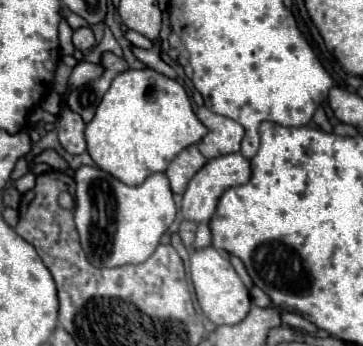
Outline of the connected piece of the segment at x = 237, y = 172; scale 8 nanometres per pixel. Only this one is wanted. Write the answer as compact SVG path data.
M229 153L229 155L215 157L215 159L207 161L195 173L195 177L187 185L187 191L183 193L183 205L181 205L181 209L183 209L185 219L191 219L195 223L209 221L211 215L213 215L213 211L215 211L215 201L223 195L223 191L229 189L229 187L235 187L235 185L243 185L249 179L251 179L251 165L249 165L249 161L241 153Z

